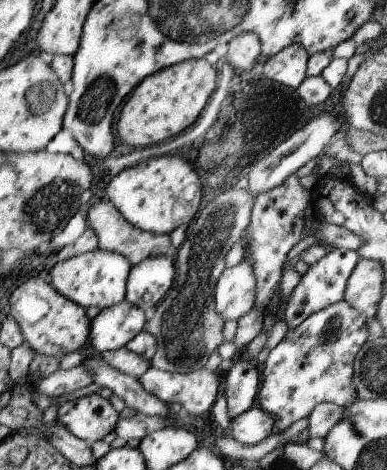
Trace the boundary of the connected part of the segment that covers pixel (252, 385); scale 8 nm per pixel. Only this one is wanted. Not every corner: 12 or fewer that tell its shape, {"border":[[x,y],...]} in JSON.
{"border":[[239,360],[225,378],[229,417],[257,405],[261,377]]}

